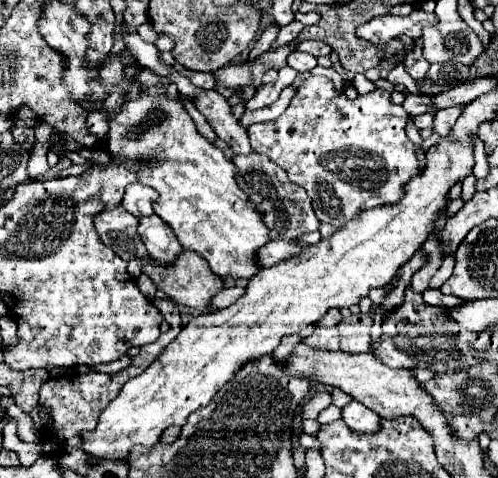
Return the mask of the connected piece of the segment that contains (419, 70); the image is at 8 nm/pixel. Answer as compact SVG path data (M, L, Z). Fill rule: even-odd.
M421 39L415 41L415 45L413 45L411 53L405 57L403 65L405 65L405 71L407 71L413 79L417 79L417 81L427 75L429 63L423 59L423 45L421 45Z

